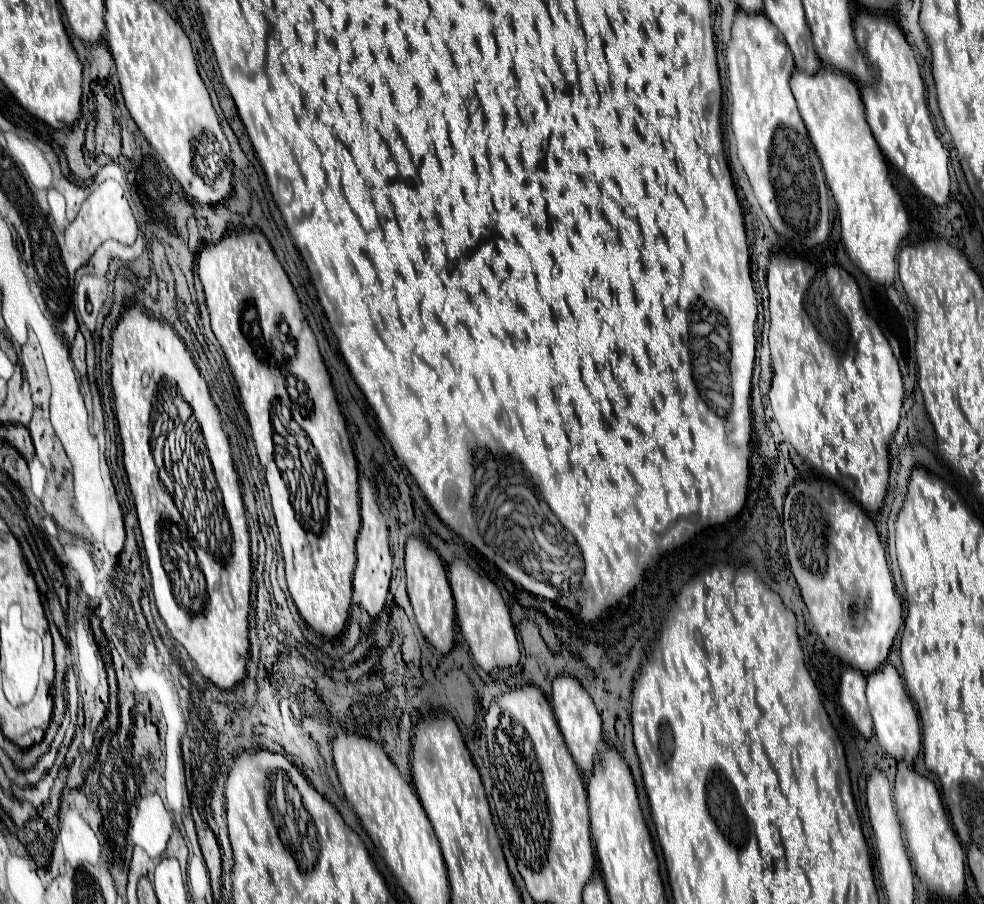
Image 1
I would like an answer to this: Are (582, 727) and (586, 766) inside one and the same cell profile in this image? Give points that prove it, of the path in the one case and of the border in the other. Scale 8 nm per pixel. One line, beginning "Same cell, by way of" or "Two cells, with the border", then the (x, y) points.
Same cell, by way of (583, 747)

